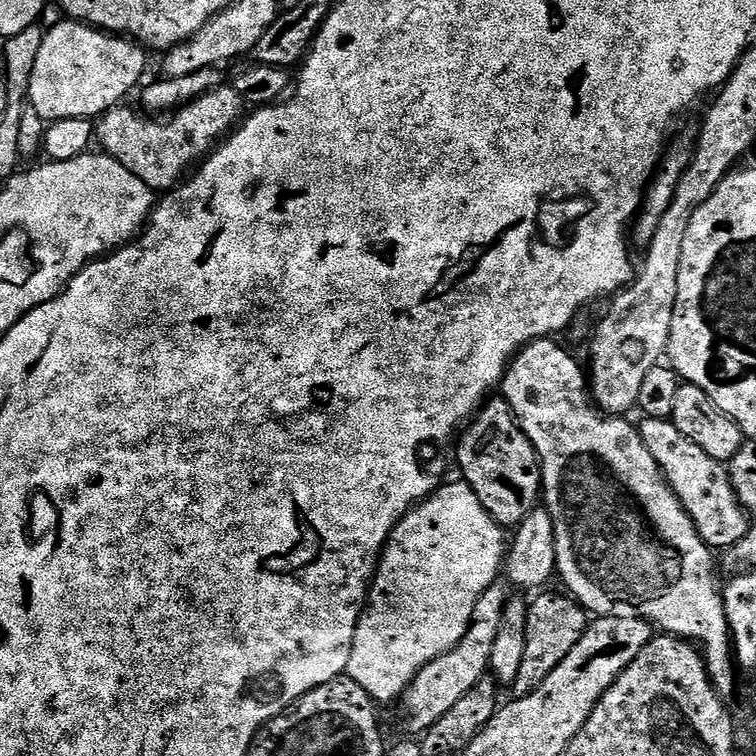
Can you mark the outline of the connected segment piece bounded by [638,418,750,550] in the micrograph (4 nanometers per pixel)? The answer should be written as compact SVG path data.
M644 418L641 421L639 421L638 427L642 442L646 442L646 448L650 450L650 454L654 454L660 468L664 470L664 479L667 480L676 497L682 502L686 514L690 514L698 534L713 550L732 549L747 534L750 527L750 517L738 502L736 491L728 477L727 467L721 461L710 458L710 454L706 454L706 450L702 450L702 446L690 442L690 438L686 438L686 434L682 434L682 430L678 430L678 426L674 426L671 419Z

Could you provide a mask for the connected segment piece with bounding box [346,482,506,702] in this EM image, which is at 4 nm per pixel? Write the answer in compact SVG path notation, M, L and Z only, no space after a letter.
M448 482L441 483L433 495L429 496L427 500L415 505L412 511L408 512L397 522L396 528L392 531L388 543L384 545L384 554L380 557L380 567L373 579L368 594L367 607L365 607L358 626L356 627L346 675L354 682L358 682L358 686L362 686L362 690L366 690L366 694L370 694L373 700L377 702L383 702L383 700L399 701L401 697L403 697L404 691L407 690L408 685L412 683L413 678L415 678L430 661L437 660L444 652L452 651L454 645L468 633L468 628L472 625L472 615L478 606L478 598L482 598L482 594L490 585L497 583L499 576L496 575L498 575L499 572L501 575L505 564L505 529L501 528L495 518L480 505L478 502L478 494L474 494L472 487L463 482L457 482L457 484L448 484Z

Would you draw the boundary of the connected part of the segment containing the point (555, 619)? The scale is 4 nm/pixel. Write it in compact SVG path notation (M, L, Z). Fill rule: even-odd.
M544 590L528 605L526 622L526 651L522 653L522 667L518 678L510 685L513 697L528 696L551 674L560 662L574 649L590 623L590 616L571 595L559 596Z

